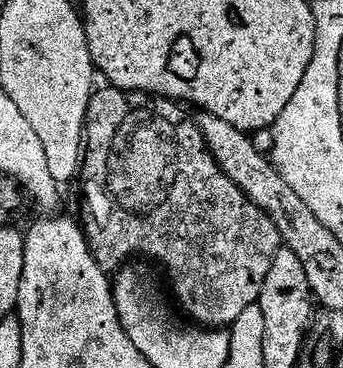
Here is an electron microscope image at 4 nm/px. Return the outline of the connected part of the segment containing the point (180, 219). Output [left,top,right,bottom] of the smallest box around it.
[81,88,283,329]

